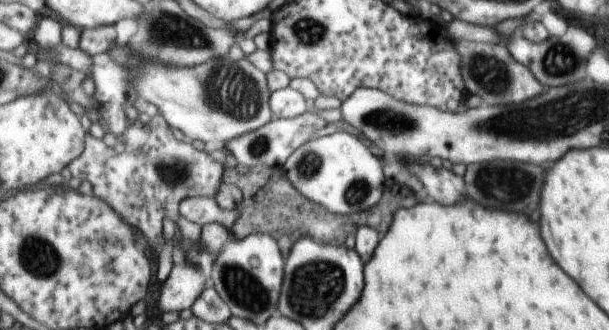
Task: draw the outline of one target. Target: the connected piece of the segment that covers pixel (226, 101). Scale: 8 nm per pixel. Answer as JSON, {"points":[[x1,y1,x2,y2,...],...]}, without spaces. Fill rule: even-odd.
{"points":[[114,43,113,47,106,52,117,65,131,72,127,79,133,89,136,89,143,103,151,103,160,109,160,115,167,120,167,123,173,129,180,130,190,141,201,140,207,147,223,150,235,138,260,130,274,121,266,73,260,71,254,63,250,63,248,57,234,60,228,55,225,59,210,59,201,65,176,66,169,62,142,56,142,53,135,52,129,44]]}

